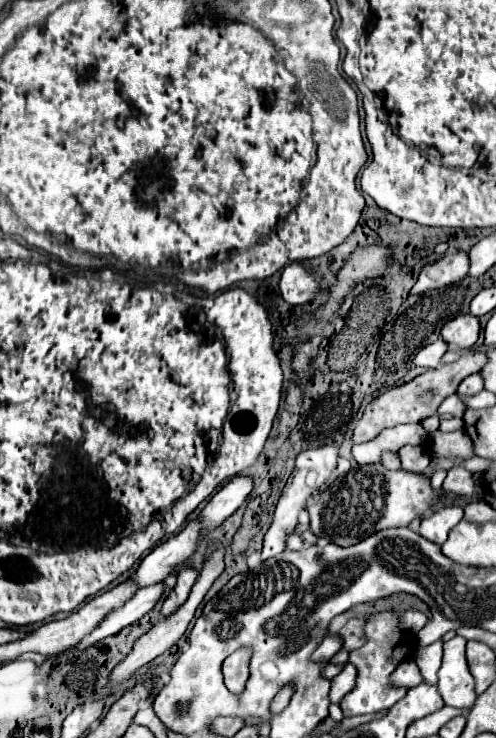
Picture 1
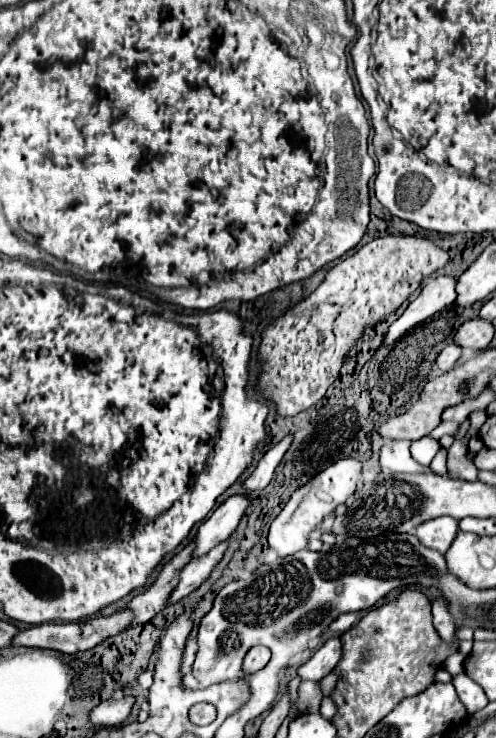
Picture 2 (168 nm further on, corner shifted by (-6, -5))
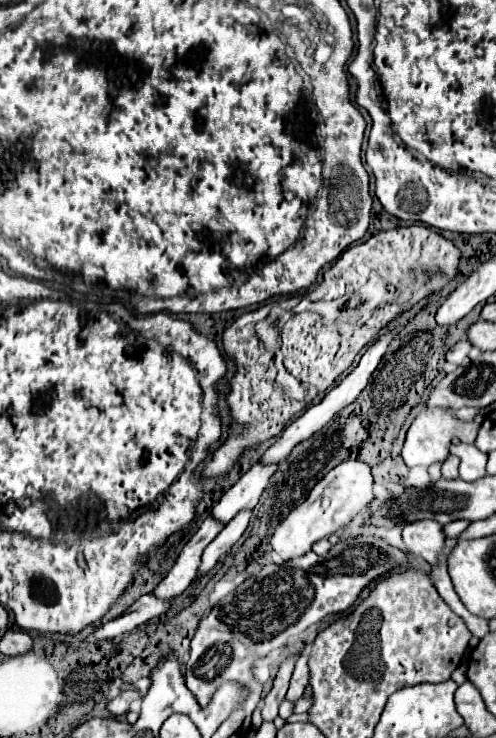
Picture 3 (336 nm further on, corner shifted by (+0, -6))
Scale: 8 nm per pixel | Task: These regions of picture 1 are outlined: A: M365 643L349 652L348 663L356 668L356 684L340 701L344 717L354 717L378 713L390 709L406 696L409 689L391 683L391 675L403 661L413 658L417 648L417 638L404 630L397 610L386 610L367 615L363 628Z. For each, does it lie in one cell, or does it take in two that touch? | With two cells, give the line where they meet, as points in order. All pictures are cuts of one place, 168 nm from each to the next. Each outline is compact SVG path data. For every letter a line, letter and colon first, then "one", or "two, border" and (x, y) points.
A: one

